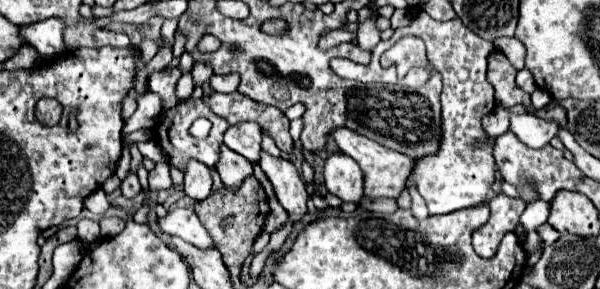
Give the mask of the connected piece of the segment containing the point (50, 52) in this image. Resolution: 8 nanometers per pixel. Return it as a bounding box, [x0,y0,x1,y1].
[18,20,66,60]

